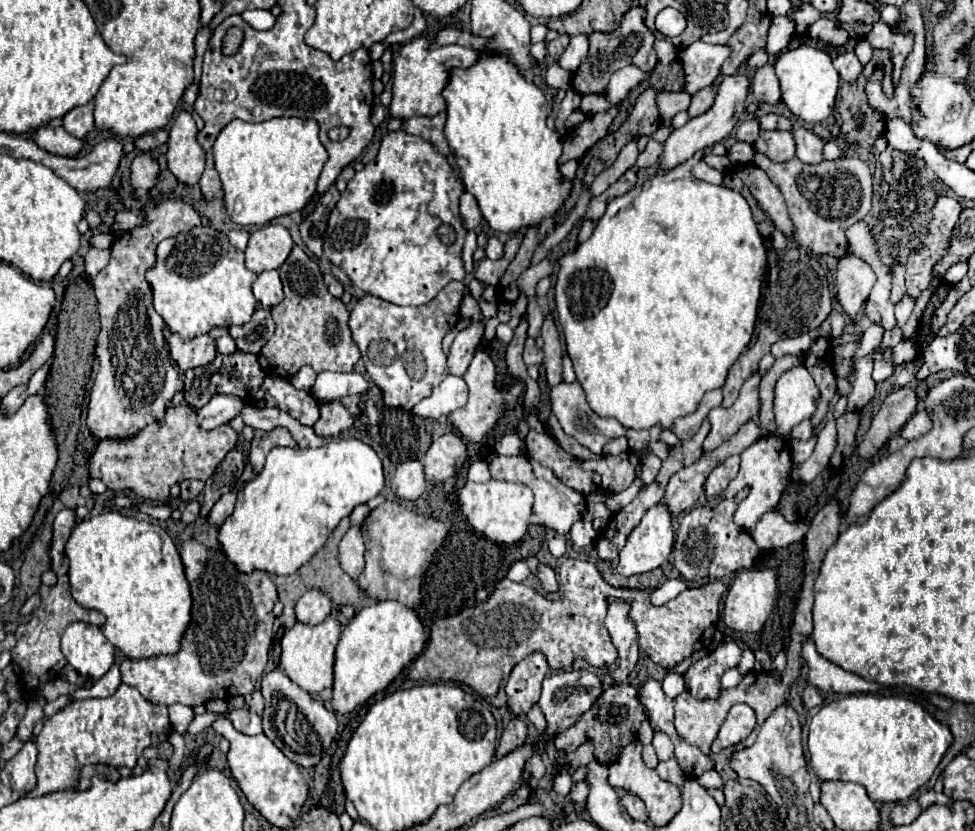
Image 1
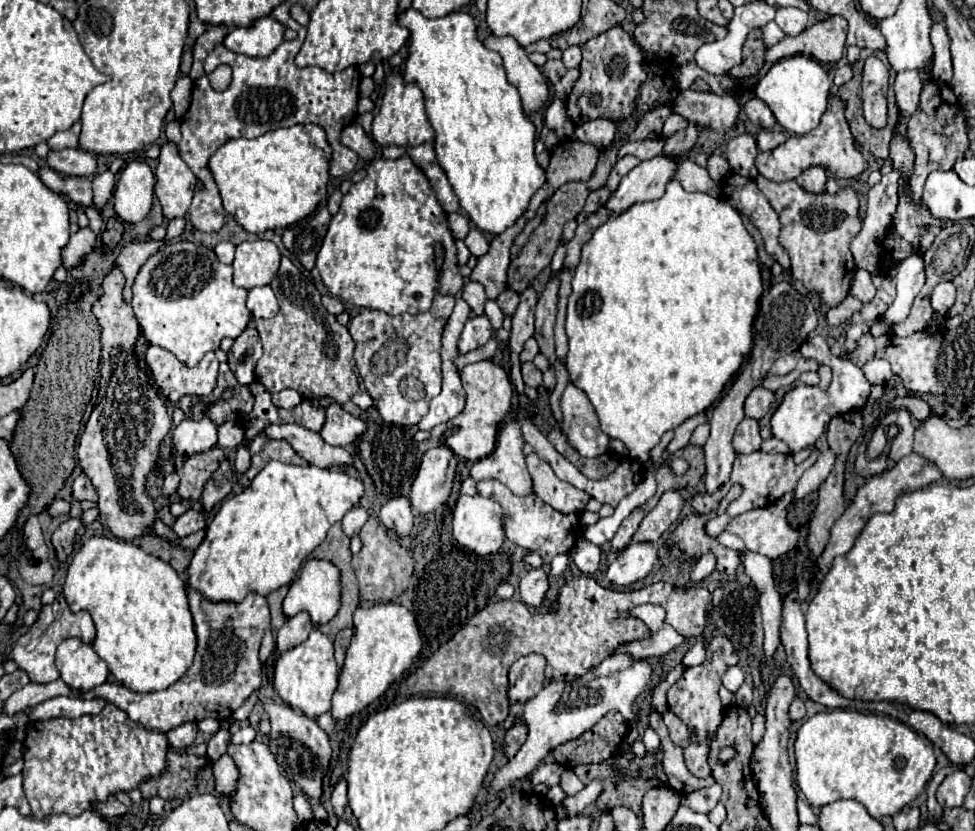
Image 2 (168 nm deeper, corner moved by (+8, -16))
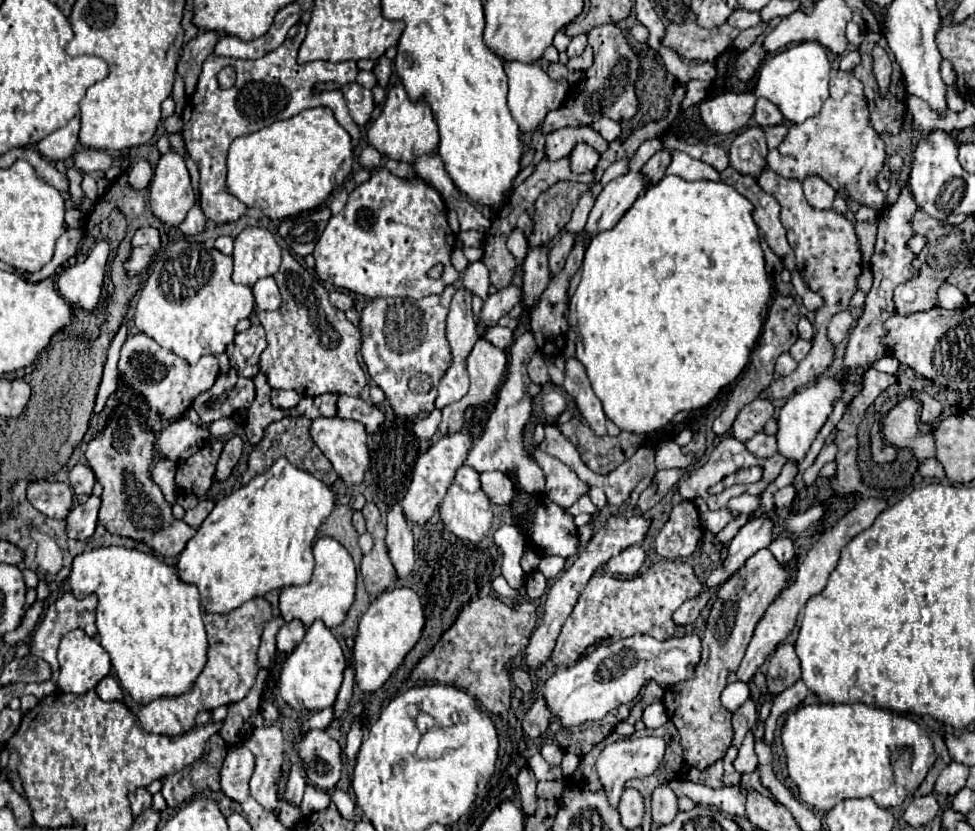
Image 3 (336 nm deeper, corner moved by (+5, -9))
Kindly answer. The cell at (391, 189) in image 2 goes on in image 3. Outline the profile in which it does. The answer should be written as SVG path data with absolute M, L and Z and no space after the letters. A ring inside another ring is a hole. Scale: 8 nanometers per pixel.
M377 169L373 171L369 181L357 185L357 189L349 195L345 209L329 219L313 251L315 273L319 275L319 279L335 287L343 287L365 297L423 299L427 295L441 293L447 285L457 281L459 273L449 261L453 247L455 233L447 223L447 209L441 195L423 179L403 181L391 175L387 169ZM437 263L443 265L443 275L439 279L429 279L427 271Z

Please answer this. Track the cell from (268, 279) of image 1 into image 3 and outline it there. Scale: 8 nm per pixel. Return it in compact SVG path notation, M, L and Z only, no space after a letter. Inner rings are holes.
M273 277L259 279L253 285L253 295L255 295L255 303L257 303L259 311L275 311L281 305L279 287L277 287L277 283L275 283Z

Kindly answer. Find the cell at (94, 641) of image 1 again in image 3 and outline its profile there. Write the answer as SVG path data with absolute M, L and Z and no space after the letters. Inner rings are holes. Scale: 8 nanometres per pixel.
M73 629L61 639L59 665L57 689L75 695L95 689L95 685L111 671L109 653L83 629Z

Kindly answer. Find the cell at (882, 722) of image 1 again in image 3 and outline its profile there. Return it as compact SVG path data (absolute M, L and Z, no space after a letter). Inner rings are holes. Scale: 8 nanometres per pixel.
M863 703L797 707L787 713L785 723L781 725L781 743L787 755L787 773L799 789L799 799L819 811L829 811L841 799L849 797L873 797L879 807L897 807L915 793L935 763L933 743L913 719Z

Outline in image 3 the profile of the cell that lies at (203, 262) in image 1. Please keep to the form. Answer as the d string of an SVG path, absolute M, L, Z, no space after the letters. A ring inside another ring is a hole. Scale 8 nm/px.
M175 241L153 263L137 301L135 327L189 365L195 365L203 355L221 355L235 339L235 325L247 319L255 305L251 287L235 285L231 271L233 257L205 243Z

